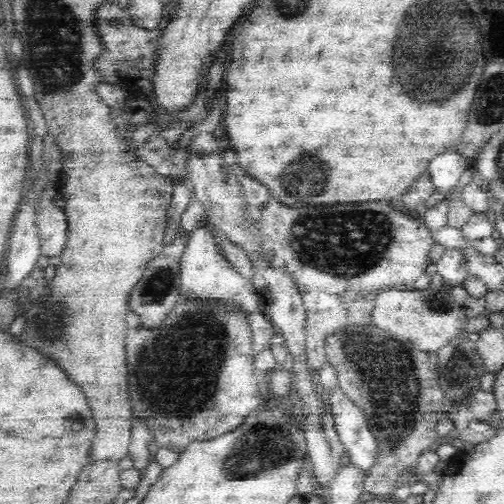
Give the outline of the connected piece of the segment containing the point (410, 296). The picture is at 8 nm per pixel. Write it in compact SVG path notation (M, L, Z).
M448 288L437 292L431 289L386 290L374 296L374 300L370 314L371 324L390 334L400 334L402 339L409 340L418 350L424 352L437 351L452 338L461 336L464 330L475 337L491 327L490 316L485 313L468 319Z

